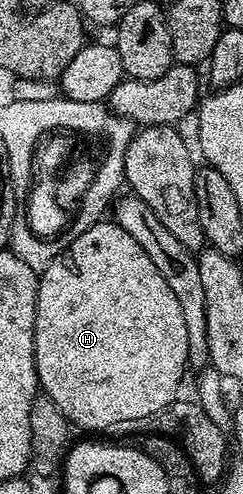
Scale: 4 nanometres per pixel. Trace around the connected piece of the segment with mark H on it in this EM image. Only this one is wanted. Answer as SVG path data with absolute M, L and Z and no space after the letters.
M97 221L90 228L84 229L79 236L71 241L57 257L50 262L48 269L44 269L40 273L38 280L38 300L36 301L36 321L34 322L34 360L36 361L36 373L38 374L38 386L41 394L45 398L51 399L56 405L56 409L60 409L60 413L64 413L64 417L68 417L71 424L75 428L83 427L86 431L106 431L109 427L118 427L121 423L134 423L137 419L146 419L157 416L158 412L163 411L169 403L173 403L179 398L180 391L178 386L182 383L182 374L188 371L190 358L188 357L188 329L184 325L184 312L180 309L180 304L176 301L176 293L172 293L172 289L168 286L168 281L164 281L164 277L160 277L160 272L156 270L156 265L152 265L152 260L148 258L148 253L144 253L144 249L140 249L140 241L128 233L124 233L124 229L120 229L120 225L113 221Z

